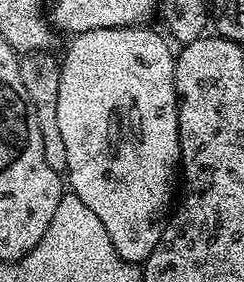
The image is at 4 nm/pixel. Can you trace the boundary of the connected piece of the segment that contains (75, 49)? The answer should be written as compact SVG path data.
M117 26L77 35L66 50L66 58L61 59L60 100L56 104L56 121L60 123L60 136L68 152L69 189L96 212L112 240L112 248L120 252L125 262L135 264L145 263L156 244L160 244L162 228L176 198L176 179L182 161L174 83L176 54L173 49L170 51L171 43L165 37L162 39L150 29Z

